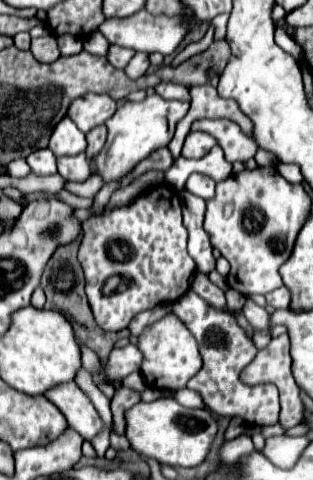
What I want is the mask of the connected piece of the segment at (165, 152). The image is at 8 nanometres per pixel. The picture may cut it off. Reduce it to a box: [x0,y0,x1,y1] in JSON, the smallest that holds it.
[121,147,175,185]

